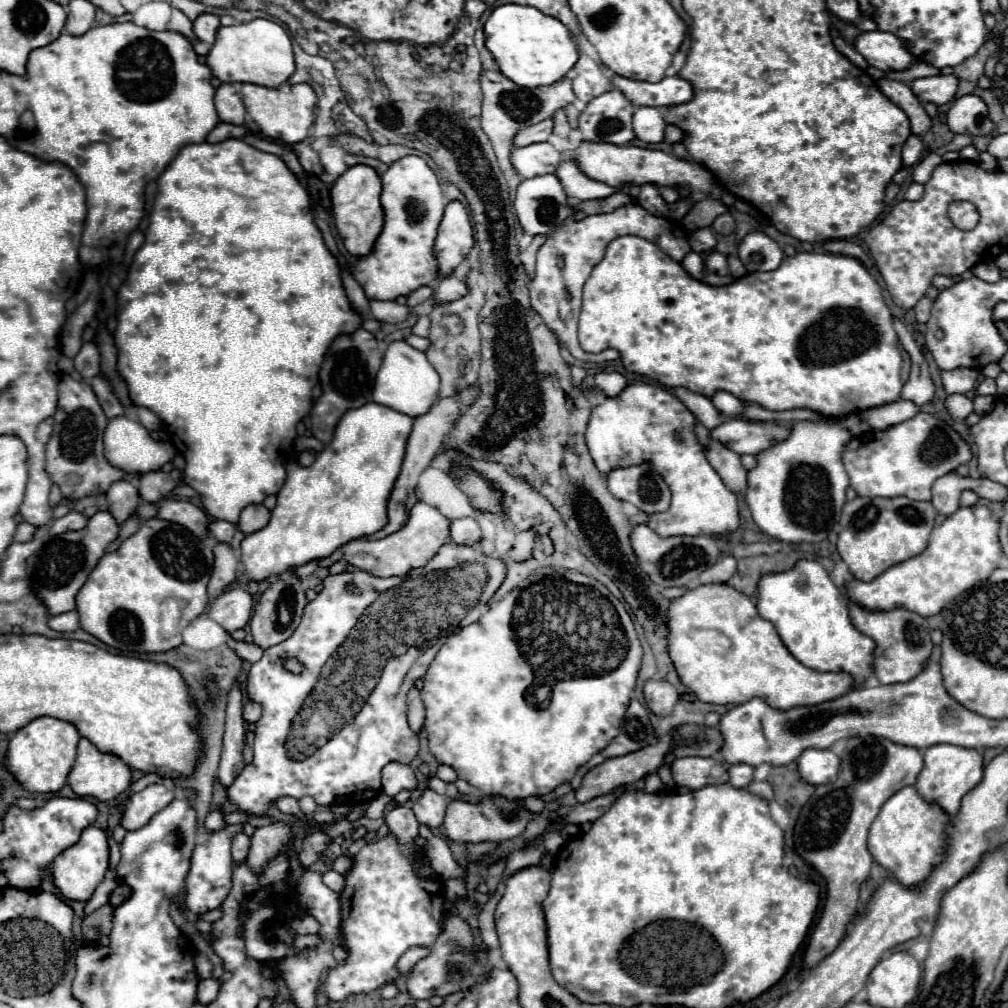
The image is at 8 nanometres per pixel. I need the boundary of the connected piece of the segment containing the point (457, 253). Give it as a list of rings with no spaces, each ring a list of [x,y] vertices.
[[[449,202],[433,248],[439,262],[439,278],[449,276],[463,262],[473,244],[473,228],[465,206],[461,202]]]

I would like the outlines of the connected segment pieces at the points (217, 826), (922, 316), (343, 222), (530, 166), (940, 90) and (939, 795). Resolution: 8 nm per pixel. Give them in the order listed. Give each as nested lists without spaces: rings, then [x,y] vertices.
[[[215,808],[215,810],[209,812],[209,816],[207,816],[207,820],[205,820],[205,828],[207,828],[209,832],[219,832],[219,830],[223,830],[223,828],[227,828],[227,826],[229,826],[229,824],[227,824],[225,814],[223,814],[221,808]]]
[[[923,296],[917,306],[915,306],[915,314],[917,314],[917,322],[927,322],[929,320],[929,310],[931,310],[931,300],[927,296]]]
[[[369,166],[347,168],[347,172],[343,172],[331,188],[335,226],[339,230],[339,236],[345,242],[347,252],[355,258],[369,256],[375,240],[379,238],[383,230],[383,206],[381,206],[379,196],[381,196],[381,178]]]
[[[529,144],[513,150],[513,166],[523,178],[533,178],[541,174],[553,174],[561,164],[561,152],[551,144]]]
[[[939,74],[939,76],[929,76],[929,78],[917,78],[911,84],[913,94],[921,102],[933,102],[937,106],[951,102],[955,92],[957,92],[957,86],[959,86],[959,80],[953,74],[947,74],[947,76]]]
[[[935,744],[925,750],[925,766],[917,776],[917,792],[925,800],[937,802],[949,816],[961,808],[963,796],[983,780],[983,754],[975,748],[961,748],[953,744]]]

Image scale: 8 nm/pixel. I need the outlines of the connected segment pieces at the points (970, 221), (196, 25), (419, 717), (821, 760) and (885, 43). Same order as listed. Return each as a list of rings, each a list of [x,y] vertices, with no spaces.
[[[953,202],[949,206],[949,218],[961,230],[973,230],[979,222],[979,214],[969,202]]]
[[[201,14],[195,22],[193,22],[193,32],[199,40],[207,42],[207,44],[215,44],[217,38],[217,30],[219,30],[219,16],[215,14]]]
[[[413,688],[409,690],[409,696],[407,696],[407,706],[409,706],[409,712],[407,712],[407,720],[409,720],[409,726],[415,734],[421,732],[423,728],[423,722],[425,722],[425,706],[421,702],[421,696],[419,696],[419,690]]]
[[[805,750],[799,760],[799,774],[805,782],[819,786],[819,784],[831,784],[837,778],[841,760],[833,750]]]
[[[863,32],[855,42],[857,52],[879,70],[907,70],[915,62],[915,56],[909,52],[907,44],[891,32]]]

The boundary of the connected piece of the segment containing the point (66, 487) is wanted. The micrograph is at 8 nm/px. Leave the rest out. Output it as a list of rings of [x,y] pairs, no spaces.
[[[65,374],[59,382],[59,406],[53,416],[53,434],[45,450],[45,470],[53,484],[59,486],[63,498],[79,500],[85,496],[101,496],[117,480],[125,478],[125,470],[111,466],[103,452],[103,432],[107,426],[107,416],[87,382],[75,382]]]

